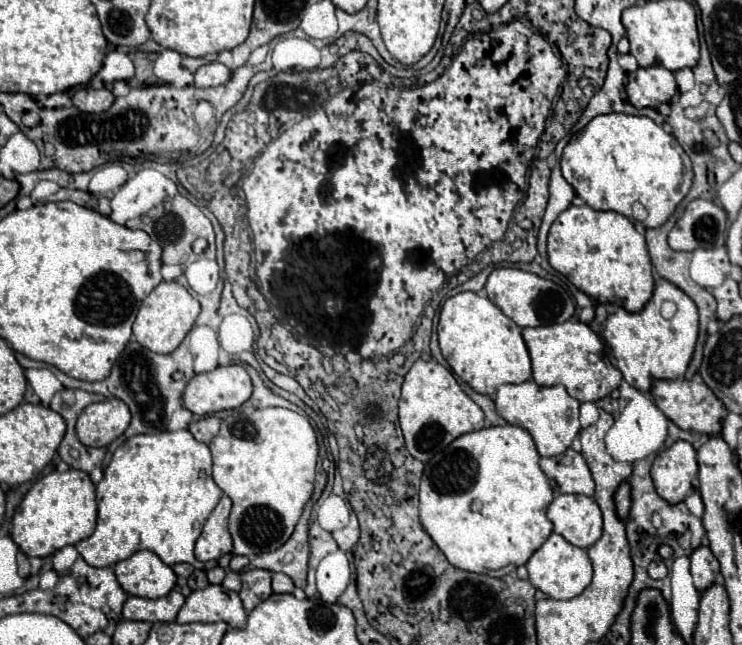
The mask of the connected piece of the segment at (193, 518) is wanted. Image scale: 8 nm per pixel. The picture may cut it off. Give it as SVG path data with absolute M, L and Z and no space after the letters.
M187 429L155 435L135 435L113 453L113 459L107 465L101 483L97 483L99 515L95 533L79 541L75 547L91 567L111 567L141 549L153 551L163 563L171 567L177 563L199 565L193 555L193 547L221 495L223 491L215 485L211 477L209 447L197 441Z

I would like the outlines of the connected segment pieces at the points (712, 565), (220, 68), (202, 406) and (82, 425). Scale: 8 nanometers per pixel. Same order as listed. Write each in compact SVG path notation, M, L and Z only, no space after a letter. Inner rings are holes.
M697 547L691 553L691 575L699 593L709 589L719 579L719 563L709 547Z
M207 63L201 69L195 71L195 87L217 87L227 83L231 77L231 69L225 67L223 63Z
M227 365L195 375L185 387L183 403L191 413L201 417L225 409L237 409L249 397L249 373L243 369L243 365Z
M121 399L91 403L77 419L77 437L87 447L107 447L131 423L129 407Z

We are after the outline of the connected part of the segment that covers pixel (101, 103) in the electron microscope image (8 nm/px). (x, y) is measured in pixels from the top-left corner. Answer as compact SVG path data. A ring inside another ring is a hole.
M81 87L79 91L75 91L75 95L71 99L73 99L73 105L83 113L103 113L111 107L115 97L111 95L109 89Z

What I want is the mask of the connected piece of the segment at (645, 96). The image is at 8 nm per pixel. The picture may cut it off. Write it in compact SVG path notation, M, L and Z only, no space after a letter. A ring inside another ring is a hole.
M639 67L635 73L627 75L627 99L637 109L655 109L661 103L669 103L677 93L675 75L665 67Z

